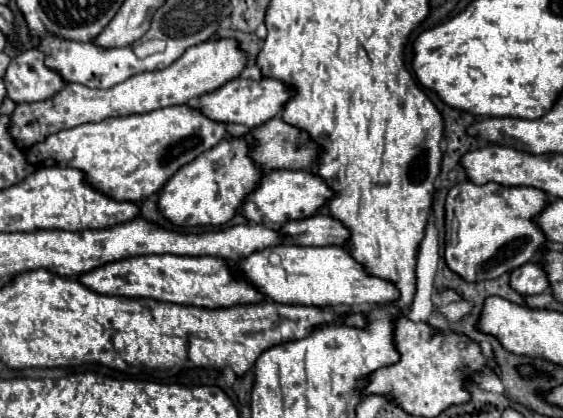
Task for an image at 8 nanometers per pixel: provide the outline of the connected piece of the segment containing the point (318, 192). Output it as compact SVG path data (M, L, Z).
M277 169L261 179L261 185L247 197L241 211L249 221L281 227L281 223L289 223L289 219L307 219L309 215L315 215L325 203L329 203L329 199L333 199L333 195L335 191L315 171Z

